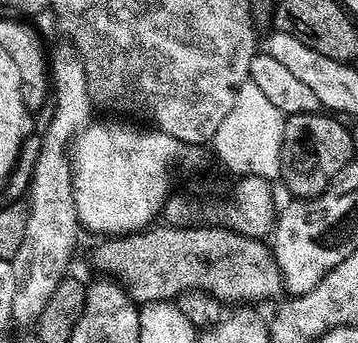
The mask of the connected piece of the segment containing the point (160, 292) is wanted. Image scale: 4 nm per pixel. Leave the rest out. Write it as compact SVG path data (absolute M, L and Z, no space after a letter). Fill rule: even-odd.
M151 226L140 232L103 239L98 242L102 244L95 246L94 253L90 256L90 264L98 271L98 274L105 274L125 286L131 297L138 302L174 300L182 292L190 289L206 292L219 302L226 302L226 300L242 300L238 302L270 300L277 292L283 291L282 275L274 261L273 251L267 245L265 248L265 243L261 239L241 236L225 226L219 226L219 228L198 227Z

